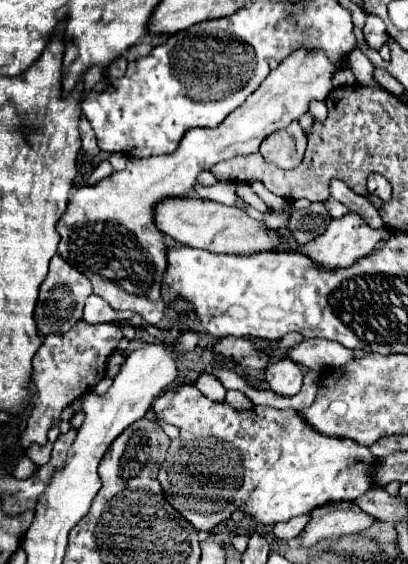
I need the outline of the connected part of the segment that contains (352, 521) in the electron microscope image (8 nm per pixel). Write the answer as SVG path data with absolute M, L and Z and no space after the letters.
M337 501L331 505L323 505L311 513L311 521L305 527L305 535L301 545L311 547L319 539L327 539L333 535L351 535L369 529L375 523L373 517L365 515L351 501Z

